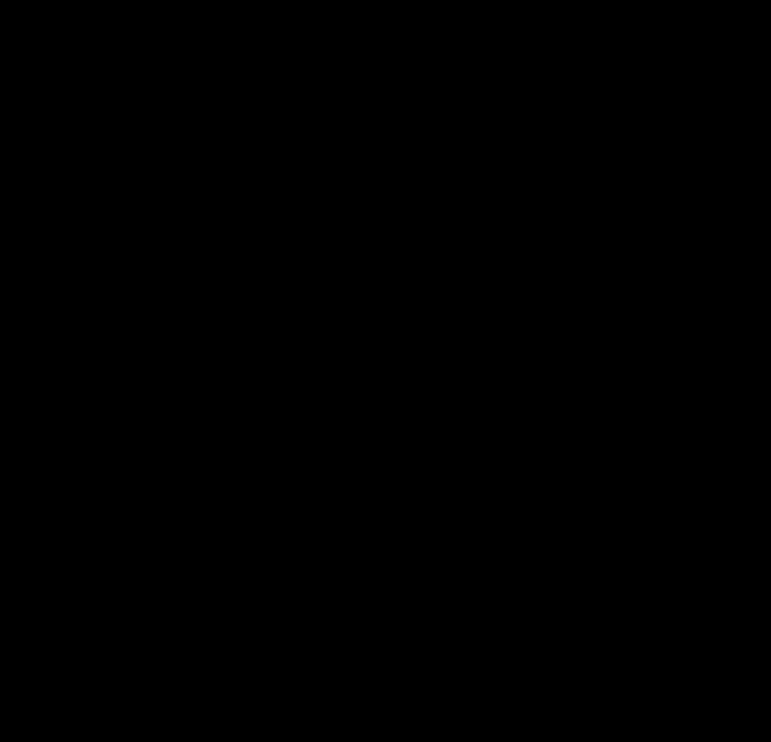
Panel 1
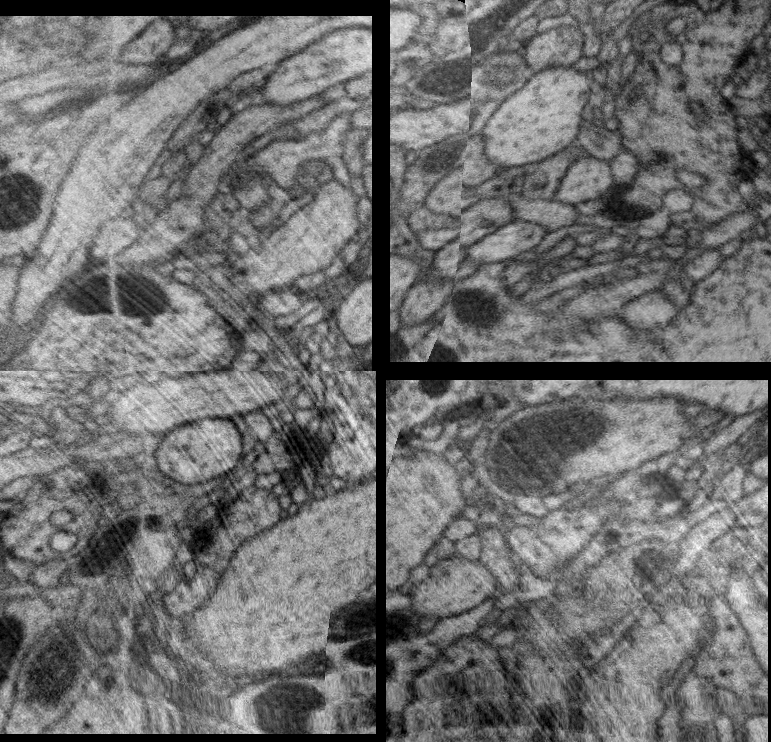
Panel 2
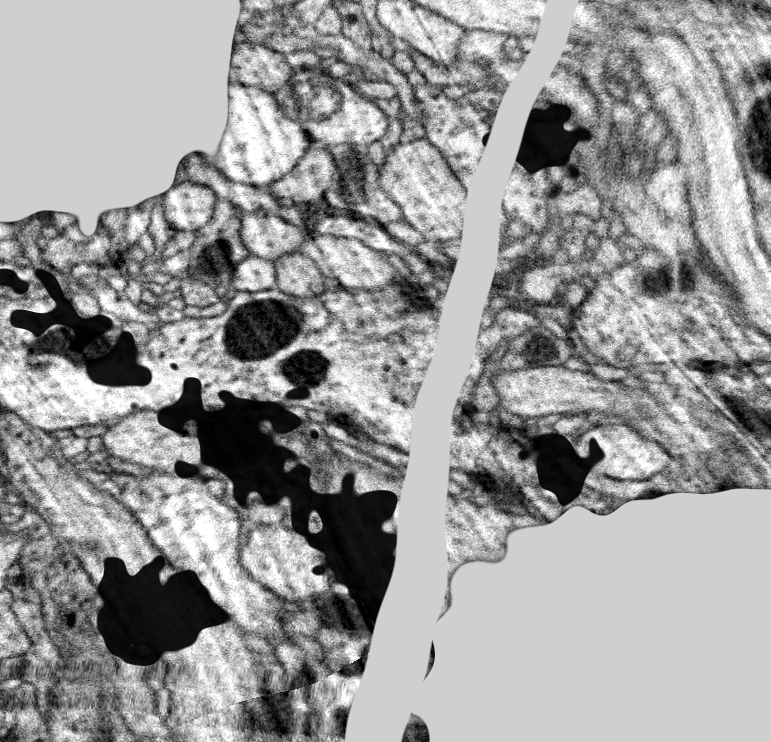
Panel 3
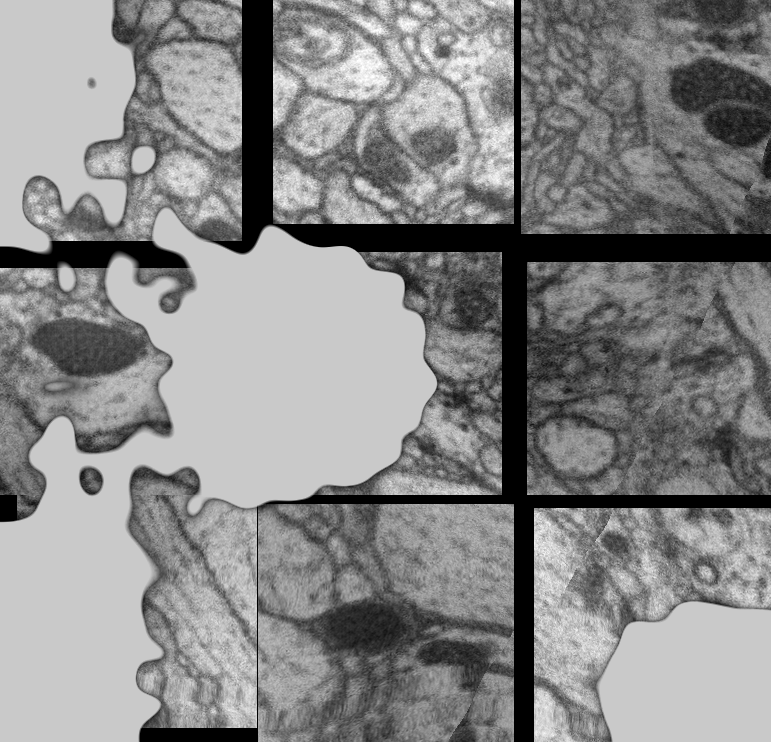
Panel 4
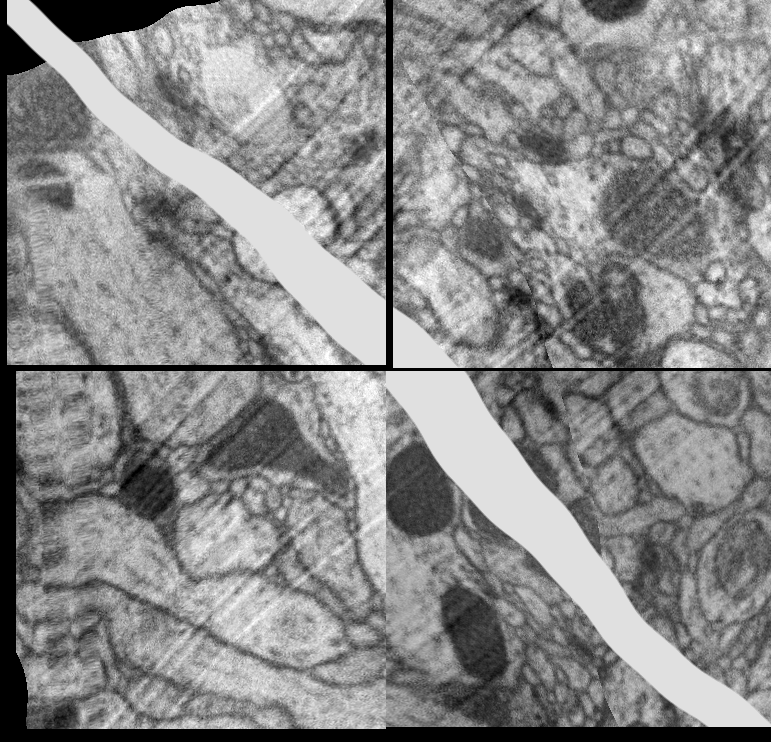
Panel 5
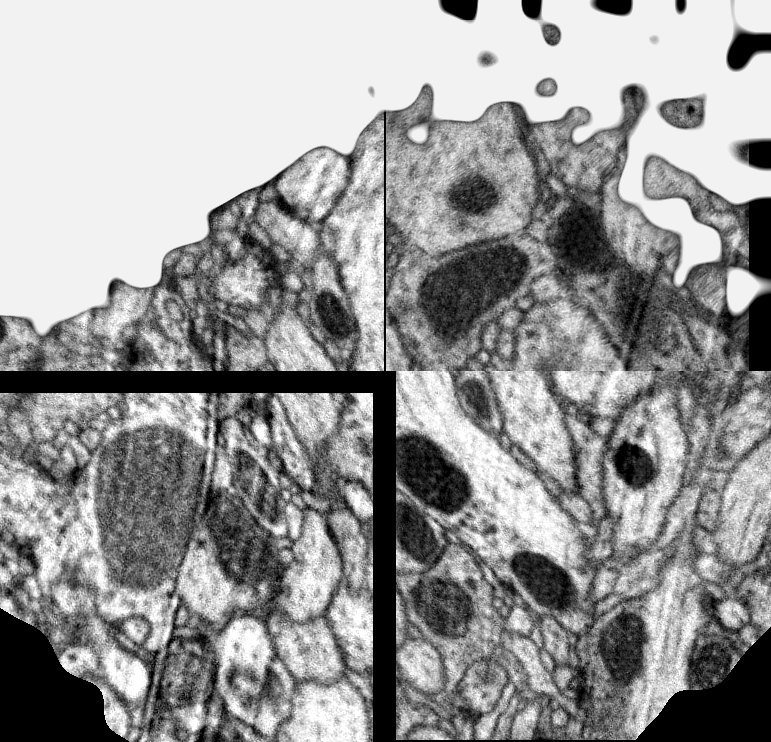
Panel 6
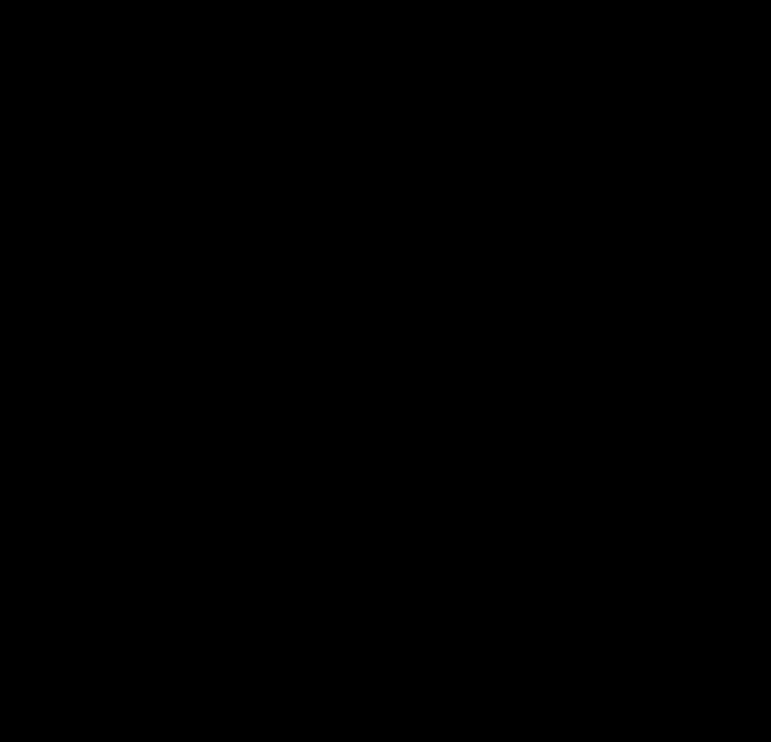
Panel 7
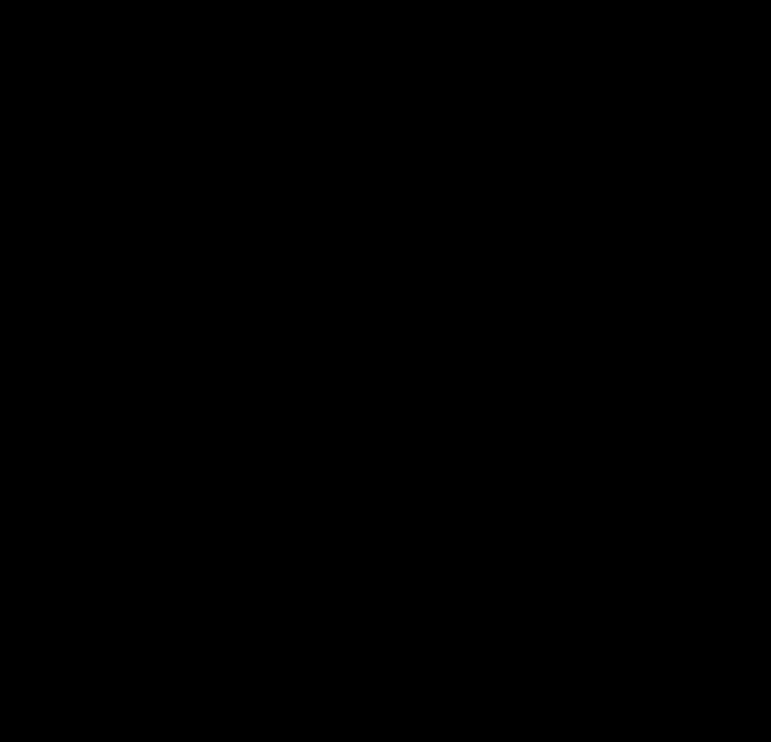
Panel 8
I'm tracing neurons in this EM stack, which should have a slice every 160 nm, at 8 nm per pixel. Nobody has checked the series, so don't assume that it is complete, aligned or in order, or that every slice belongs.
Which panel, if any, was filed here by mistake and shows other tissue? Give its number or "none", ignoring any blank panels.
none

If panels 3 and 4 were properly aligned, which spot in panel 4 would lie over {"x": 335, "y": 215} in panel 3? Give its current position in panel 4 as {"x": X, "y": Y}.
{"x": 361, "y": 180}

